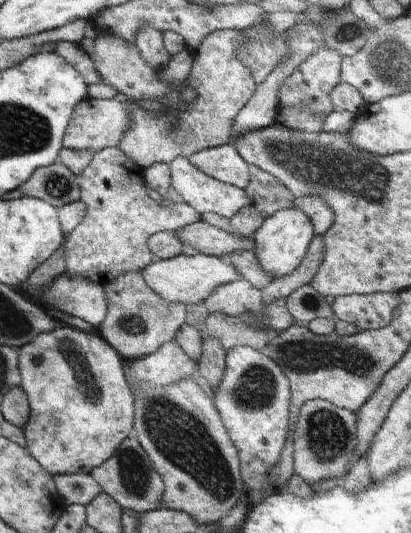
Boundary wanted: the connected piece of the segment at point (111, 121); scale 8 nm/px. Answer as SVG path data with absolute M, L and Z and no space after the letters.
M88 96L75 105L62 143L65 148L71 150L99 152L119 146L121 137L131 129L129 125L131 125L131 117L127 113L126 102L120 98L99 100Z

